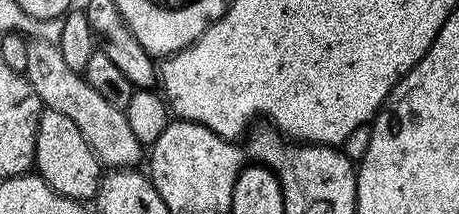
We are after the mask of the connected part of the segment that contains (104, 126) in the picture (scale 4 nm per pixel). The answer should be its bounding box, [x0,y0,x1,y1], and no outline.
[24,39,142,169]

